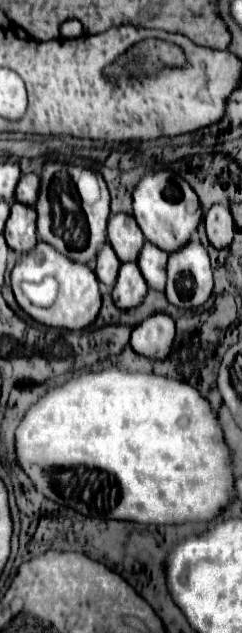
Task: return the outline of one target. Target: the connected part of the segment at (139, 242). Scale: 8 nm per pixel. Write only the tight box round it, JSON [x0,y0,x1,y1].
[108,213,146,263]

